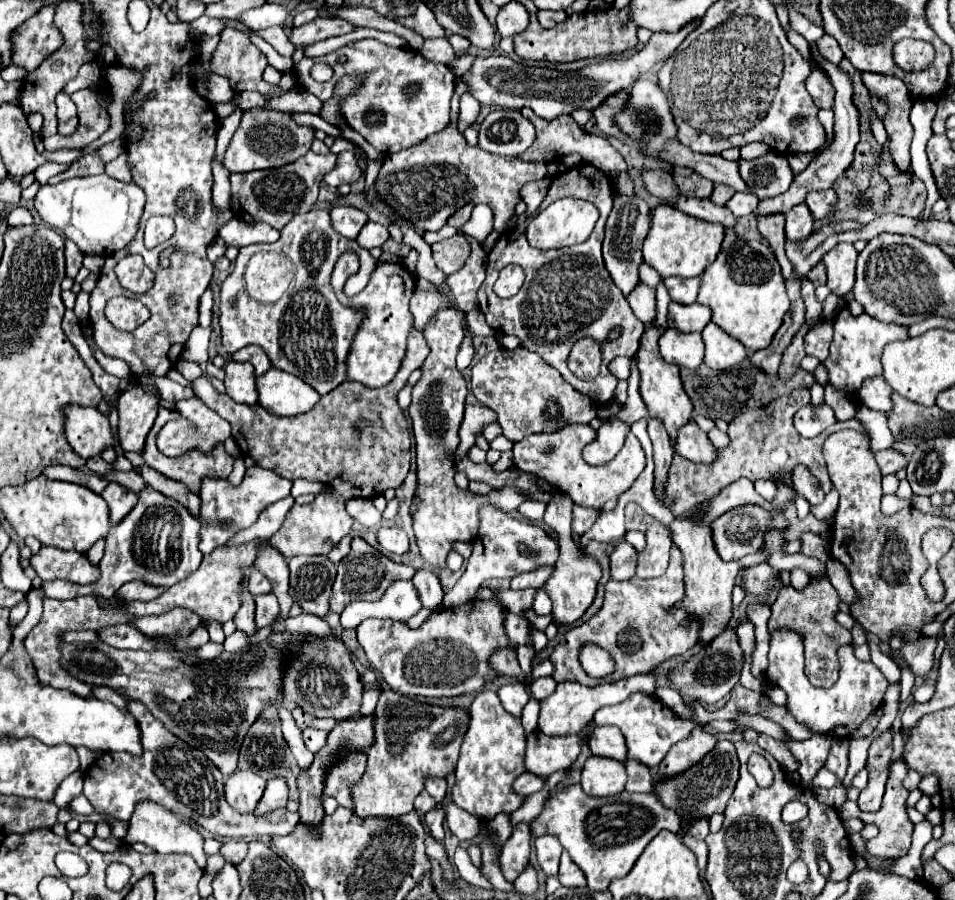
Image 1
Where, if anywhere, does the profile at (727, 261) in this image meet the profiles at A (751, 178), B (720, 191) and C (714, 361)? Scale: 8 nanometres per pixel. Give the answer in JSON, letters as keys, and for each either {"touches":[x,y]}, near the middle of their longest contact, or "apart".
{"A":"apart","B":"apart","C":{"touches":[731,336]}}

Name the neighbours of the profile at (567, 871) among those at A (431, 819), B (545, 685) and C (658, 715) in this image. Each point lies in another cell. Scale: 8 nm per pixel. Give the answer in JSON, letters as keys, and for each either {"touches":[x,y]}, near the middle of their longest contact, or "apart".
{"A":"apart","B":"apart","C":"apart"}

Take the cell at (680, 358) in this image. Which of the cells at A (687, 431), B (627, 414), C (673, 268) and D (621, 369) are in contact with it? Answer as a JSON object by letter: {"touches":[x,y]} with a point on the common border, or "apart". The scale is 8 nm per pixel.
{"A":"apart","B":"apart","C":"apart","D":"apart"}

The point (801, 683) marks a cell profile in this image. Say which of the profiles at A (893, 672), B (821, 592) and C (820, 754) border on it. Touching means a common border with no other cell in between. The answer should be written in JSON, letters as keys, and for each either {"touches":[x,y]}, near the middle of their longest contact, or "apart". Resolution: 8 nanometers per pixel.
{"A":{"touches":[879,670]},"B":{"touches":[804,657]},"C":{"touches":[822,735]}}

